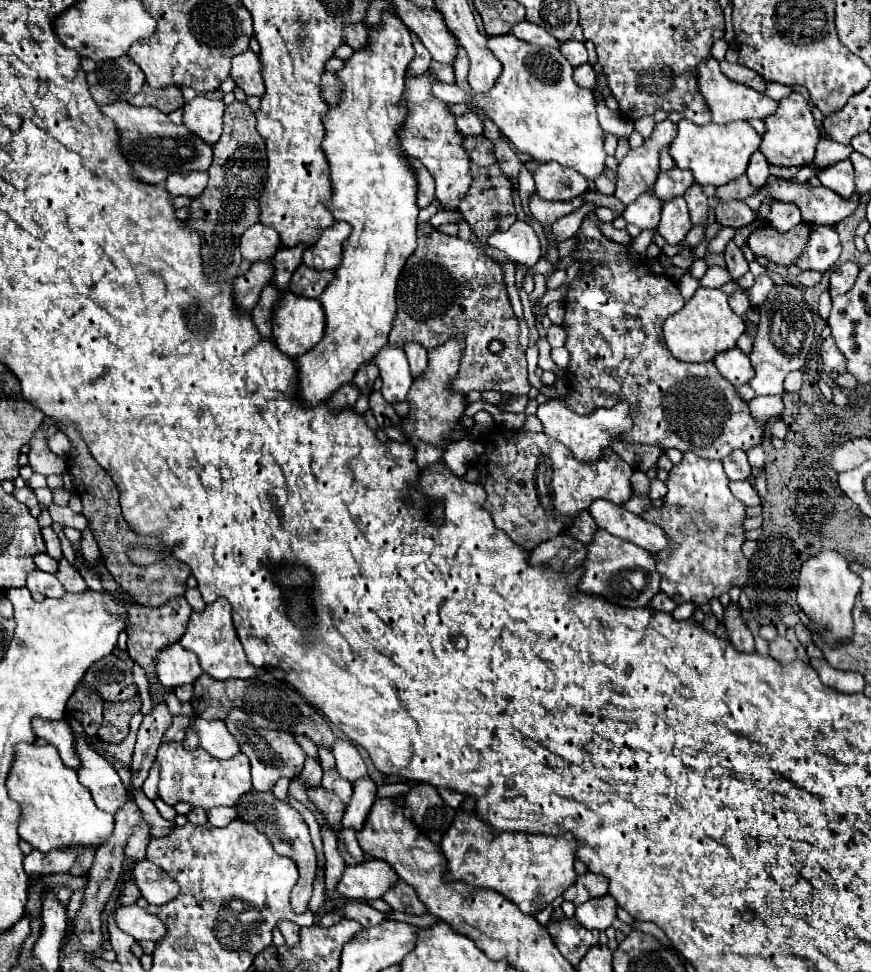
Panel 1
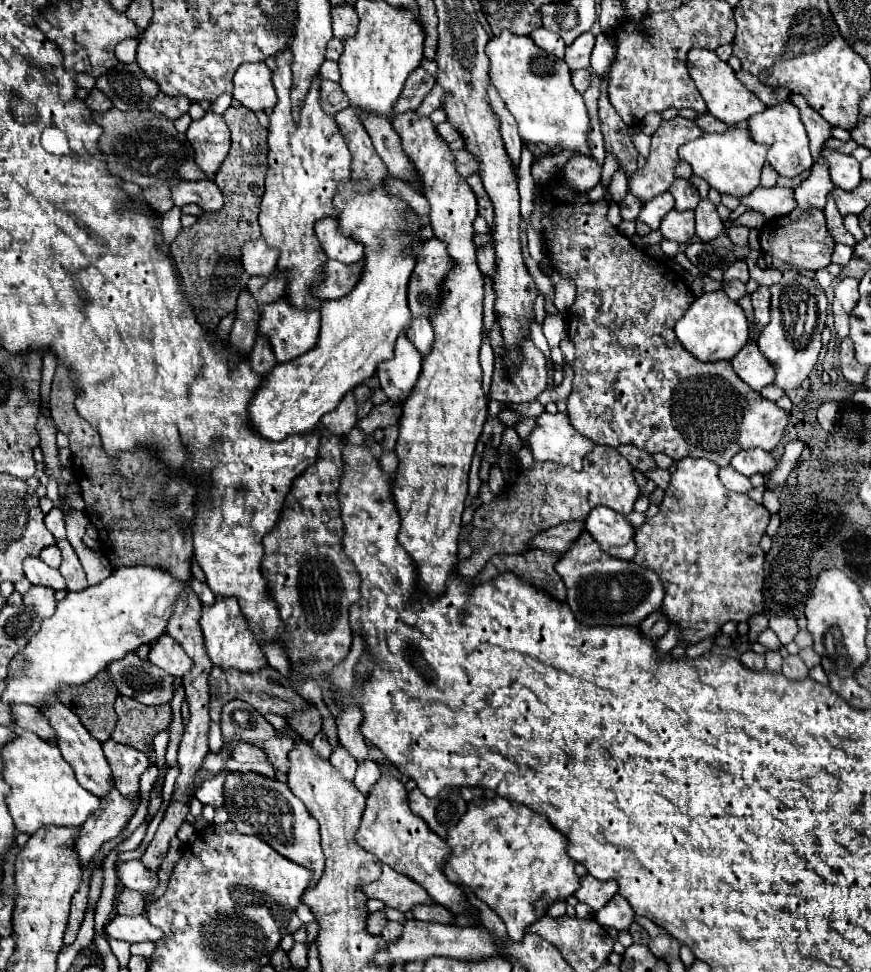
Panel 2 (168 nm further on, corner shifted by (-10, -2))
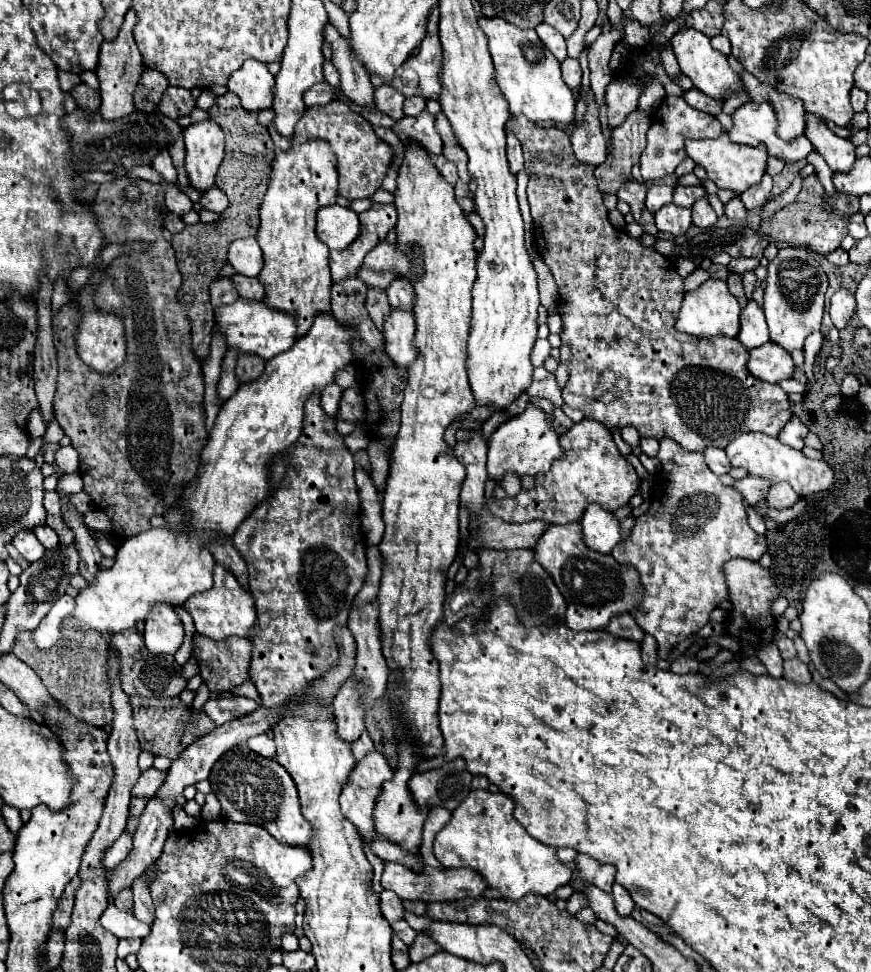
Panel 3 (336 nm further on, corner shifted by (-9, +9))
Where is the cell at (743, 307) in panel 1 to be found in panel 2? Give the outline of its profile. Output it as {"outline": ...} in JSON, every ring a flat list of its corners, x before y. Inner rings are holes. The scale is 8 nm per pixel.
{"outline":[[730,281,730,283,724,283,722,285,724,293,732,299,732,301,740,301,744,295,746,295,746,285,742,281]]}

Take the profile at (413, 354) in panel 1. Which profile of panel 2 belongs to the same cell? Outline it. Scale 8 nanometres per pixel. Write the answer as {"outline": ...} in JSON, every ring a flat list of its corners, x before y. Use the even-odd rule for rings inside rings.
{"outline":[[414,319,410,323,410,331,406,331,406,337,414,343,414,347,420,351,420,355,428,355,434,345,434,331,428,319]]}

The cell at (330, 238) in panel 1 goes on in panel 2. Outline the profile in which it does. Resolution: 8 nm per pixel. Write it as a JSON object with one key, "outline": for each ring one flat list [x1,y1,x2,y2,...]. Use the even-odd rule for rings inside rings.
{"outline":[[332,217,318,221,314,233,328,259,336,259,340,263,360,263,364,259,364,247,360,243,354,243,354,239,344,237,336,229]]}

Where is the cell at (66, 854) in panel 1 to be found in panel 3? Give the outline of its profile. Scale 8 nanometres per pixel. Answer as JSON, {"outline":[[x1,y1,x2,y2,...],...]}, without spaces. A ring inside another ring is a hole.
{"outline":[[149,768,149,770,145,770,141,776,139,776,139,780,137,780,137,784,133,786,133,796,155,796,157,792,159,792,159,788,161,788,161,784,165,782,165,776,167,776,167,772,159,772,159,770,155,770,155,768]]}

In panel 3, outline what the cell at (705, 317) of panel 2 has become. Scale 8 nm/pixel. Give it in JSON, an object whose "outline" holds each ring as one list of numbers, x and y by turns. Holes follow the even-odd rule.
{"outline":[[709,278,697,290,685,294,675,328,685,334,691,334,691,336,705,336,705,338,729,336,729,338,735,338,739,332,739,314,741,314,739,302,729,292,727,282]]}

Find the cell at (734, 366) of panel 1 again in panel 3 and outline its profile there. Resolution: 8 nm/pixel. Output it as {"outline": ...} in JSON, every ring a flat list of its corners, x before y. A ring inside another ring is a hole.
{"outline":[[767,342,759,348,749,350,749,372,763,382,789,380,795,374,795,364,791,354,775,342]]}

